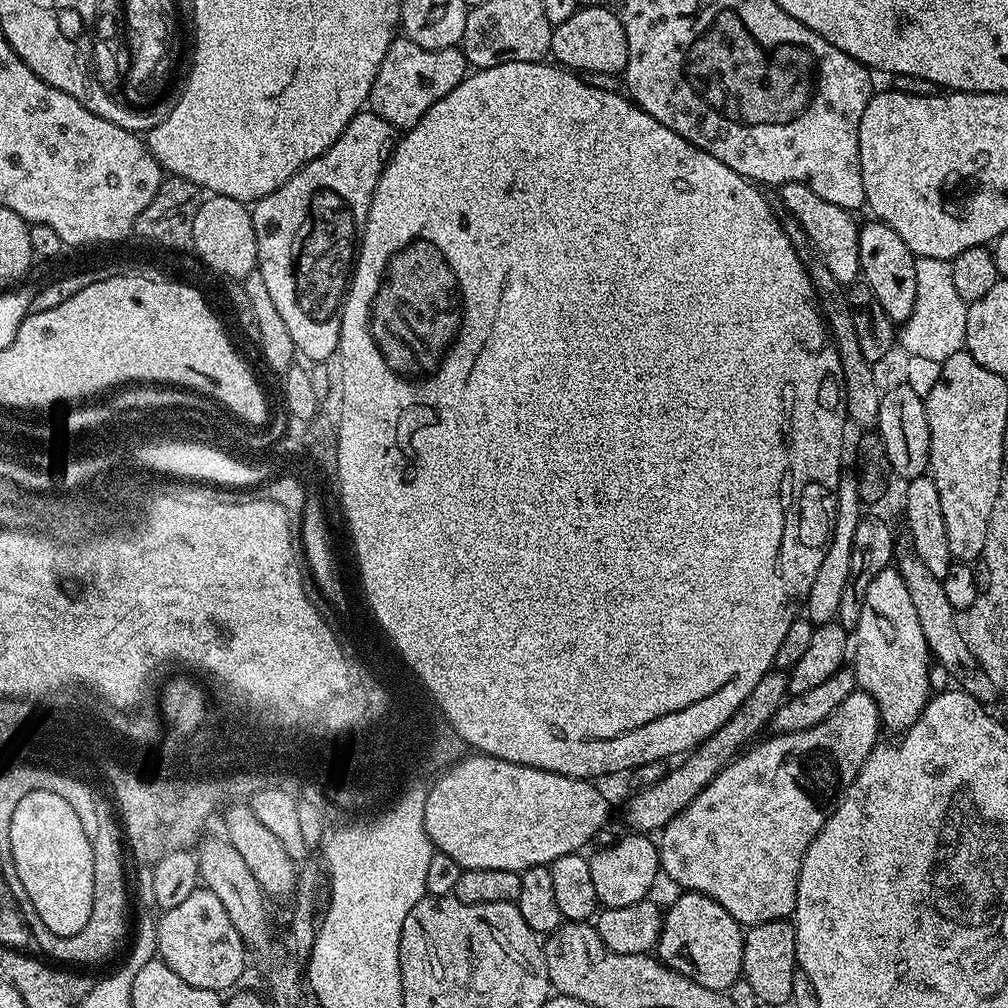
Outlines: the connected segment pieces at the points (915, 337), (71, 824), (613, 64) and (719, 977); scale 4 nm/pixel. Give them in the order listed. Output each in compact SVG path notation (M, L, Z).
M921 256L917 259L916 269L918 290L914 293L914 310L899 329L898 344L905 348L908 356L918 355L943 362L950 358L950 354L965 351L968 305L958 298L958 289L954 287L954 270L949 261Z
M50 790L26 794L10 818L10 850L38 918L56 936L78 934L91 914L94 854L85 821L74 814L74 806Z
M577 7L574 18L555 25L552 30L550 56L557 65L577 74L584 71L610 71L623 73L628 61L624 22L611 7Z
M687 890L664 912L664 925L655 955L670 970L686 974L701 986L723 992L742 976L742 950L745 929L714 898Z

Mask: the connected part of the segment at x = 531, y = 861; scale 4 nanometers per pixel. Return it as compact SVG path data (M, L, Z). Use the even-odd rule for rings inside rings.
M465 755L432 781L432 789L427 789L424 797L427 807L426 834L432 839L433 849L450 854L450 858L454 858L462 870L473 868L521 873L530 866L551 866L566 854L580 852L583 844L594 839L608 820L609 797L592 785L595 783L509 760L499 760L497 756Z

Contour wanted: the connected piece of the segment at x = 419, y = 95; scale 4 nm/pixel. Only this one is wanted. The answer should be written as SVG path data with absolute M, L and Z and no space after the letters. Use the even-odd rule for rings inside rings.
M397 38L392 41L390 50L386 50L378 74L372 79L366 104L374 114L390 122L397 130L407 130L415 126L422 114L438 102L438 98L446 98L454 86L461 84L469 72L468 59L459 47L426 50L413 40Z

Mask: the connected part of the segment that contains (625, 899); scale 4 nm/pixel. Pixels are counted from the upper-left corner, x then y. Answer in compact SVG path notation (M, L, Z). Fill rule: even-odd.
M627 834L621 840L600 848L588 856L590 878L594 878L597 901L604 908L630 906L630 902L649 899L656 876L661 875L660 850L657 841L648 834Z

